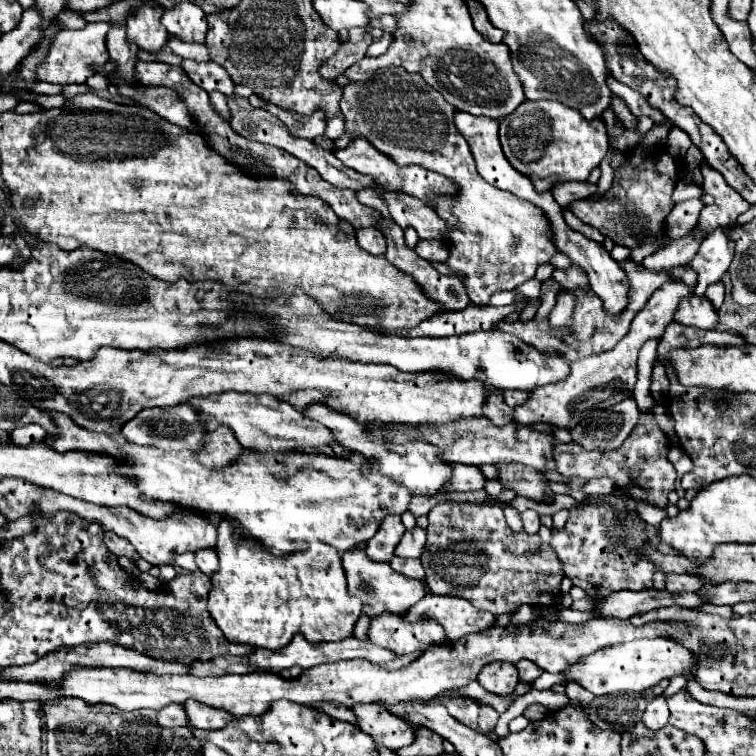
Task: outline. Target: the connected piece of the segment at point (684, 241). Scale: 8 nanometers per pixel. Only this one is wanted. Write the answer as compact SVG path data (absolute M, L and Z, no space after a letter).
M687 233L681 239L669 243L665 249L649 255L643 259L643 267L659 271L659 269L667 269L667 267L677 267L677 265L689 265L689 261L693 259L693 255L699 251L699 245L703 241L705 235L701 233Z

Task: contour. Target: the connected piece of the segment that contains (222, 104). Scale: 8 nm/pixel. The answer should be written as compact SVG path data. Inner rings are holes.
M211 91L209 93L209 101L211 101L211 107L223 117L223 119L231 119L231 111L229 111L229 107L227 107L227 97L223 95L223 93L219 93L219 91Z

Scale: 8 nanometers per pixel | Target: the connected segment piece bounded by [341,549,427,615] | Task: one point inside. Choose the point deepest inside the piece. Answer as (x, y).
(382, 590)

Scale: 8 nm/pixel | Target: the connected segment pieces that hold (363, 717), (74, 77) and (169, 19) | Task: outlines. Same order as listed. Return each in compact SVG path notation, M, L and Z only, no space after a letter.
M377 703L359 705L359 707L353 707L353 711L359 719L359 729L371 735L379 745L385 745L397 751L415 741L413 727L403 723L401 719L395 719L395 715L387 715L387 711Z
M89 23L87 27L83 27L79 31L73 31L73 29L57 31L57 35L51 41L47 57L35 69L37 81L57 83L57 85L85 83L87 77L91 77L95 73L93 71L95 63L105 63L109 59L109 53L107 53L107 47L105 47L107 31L109 31L109 23Z
M181 1L179 5L165 9L161 23L169 31L169 35L181 41L197 41L197 43L205 41L207 17L199 7L195 7L195 3Z

